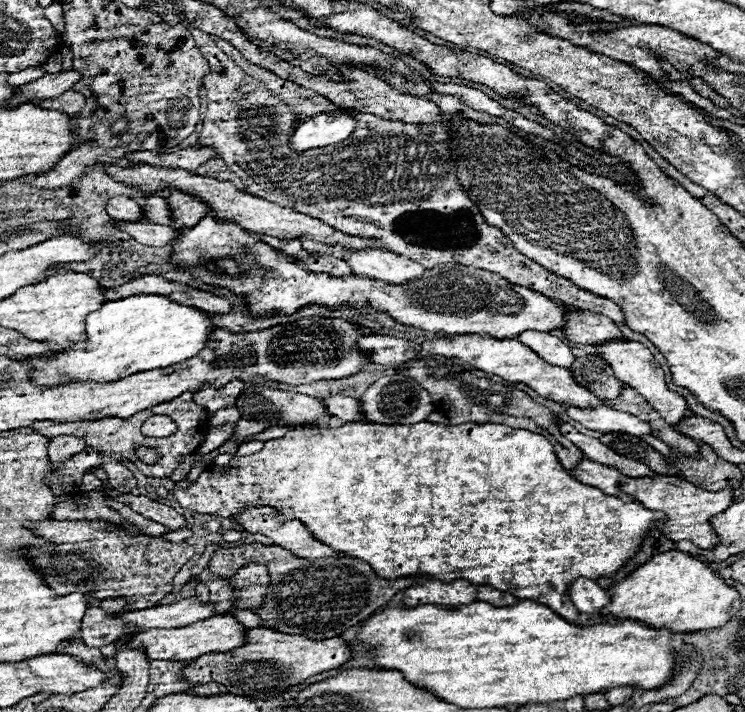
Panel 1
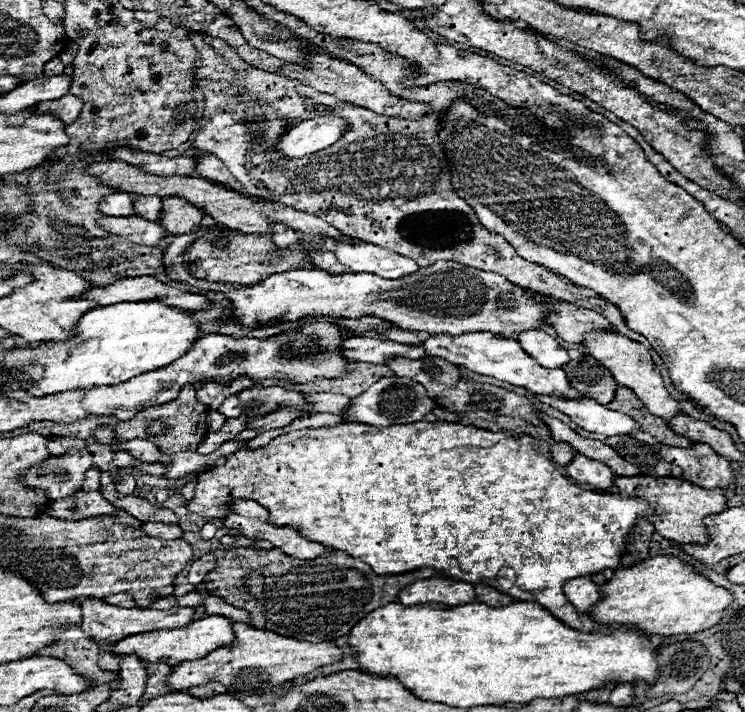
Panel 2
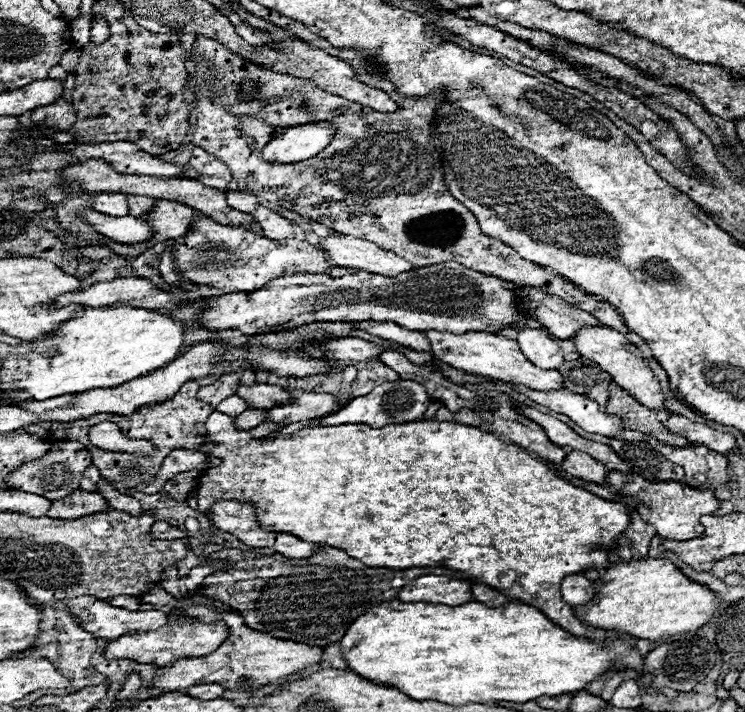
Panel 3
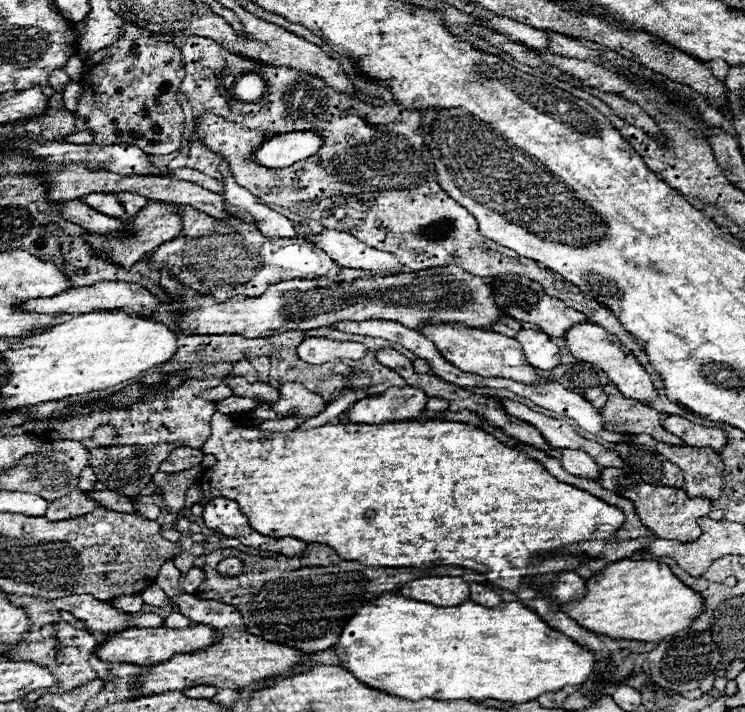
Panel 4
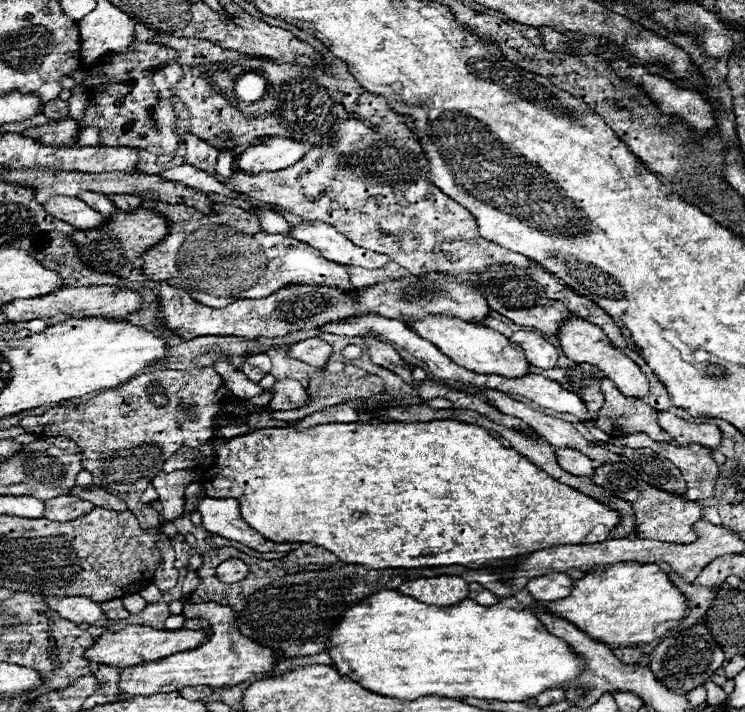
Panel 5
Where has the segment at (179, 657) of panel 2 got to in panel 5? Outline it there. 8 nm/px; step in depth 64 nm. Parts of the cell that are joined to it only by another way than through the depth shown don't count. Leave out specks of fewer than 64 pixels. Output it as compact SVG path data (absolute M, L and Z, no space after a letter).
M128 626L120 632L108 632L94 642L90 652L86 652L88 660L98 662L98 664L108 664L108 666L136 666L136 664L146 664L146 662L156 662L162 658L168 658L176 652L186 652L202 646L208 640L208 632L204 630L156 630L150 626Z

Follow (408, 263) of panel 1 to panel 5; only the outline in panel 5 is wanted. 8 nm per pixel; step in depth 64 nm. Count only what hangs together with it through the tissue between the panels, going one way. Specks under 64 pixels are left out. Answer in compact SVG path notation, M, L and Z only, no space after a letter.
M302 222L300 226L292 226L290 236L296 236L296 240L304 240L304 244L312 244L312 248L320 250L324 258L344 266L360 266L376 270L392 262L388 254L378 254L360 248L344 234L336 232L334 226L324 222Z

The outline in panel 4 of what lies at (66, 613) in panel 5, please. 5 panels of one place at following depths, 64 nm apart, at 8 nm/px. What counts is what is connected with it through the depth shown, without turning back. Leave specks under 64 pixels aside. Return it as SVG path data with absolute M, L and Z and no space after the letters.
M90 594L58 598L58 600L52 600L52 604L58 610L66 610L74 618L82 620L88 632L96 630L106 636L120 634L128 628L158 628L164 624L164 620L158 614L142 614L142 616L128 614L106 602L92 598Z

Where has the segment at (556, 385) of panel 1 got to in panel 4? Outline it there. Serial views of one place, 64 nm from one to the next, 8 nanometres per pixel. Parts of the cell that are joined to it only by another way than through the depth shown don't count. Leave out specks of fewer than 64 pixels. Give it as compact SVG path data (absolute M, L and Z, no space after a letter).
M448 324L446 326L424 326L424 328L420 328L420 332L426 338L430 338L434 342L436 350L442 352L442 356L450 364L456 364L456 368L460 368L462 372L472 372L472 374L478 374L478 376L508 378L508 380L514 380L514 382L530 384L530 386L554 382L552 378L536 374L536 368L532 364L528 364L520 344L516 344L514 338L502 336L498 332L464 328L464 326L448 326Z

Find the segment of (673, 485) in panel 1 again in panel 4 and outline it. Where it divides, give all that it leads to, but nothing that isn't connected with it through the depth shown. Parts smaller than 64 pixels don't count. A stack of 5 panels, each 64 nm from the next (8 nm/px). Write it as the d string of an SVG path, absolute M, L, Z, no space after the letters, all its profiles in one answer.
M602 468L602 476L598 480L604 488L616 492L618 496L630 498L634 502L636 514L644 526L648 526L658 538L678 540L678 542L692 542L702 534L702 528L696 524L698 518L712 512L712 504L708 498L690 498L684 488L672 486L652 486L642 482L642 478L630 468Z

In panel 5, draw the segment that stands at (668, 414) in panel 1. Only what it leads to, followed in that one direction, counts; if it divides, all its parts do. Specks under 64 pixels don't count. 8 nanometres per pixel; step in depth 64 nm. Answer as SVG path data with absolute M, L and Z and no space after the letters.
M574 316L572 320L568 320L568 324L564 324L564 328L560 328L558 338L560 338L560 346L562 346L564 354L570 360L588 362L588 364L600 368L604 372L604 376L610 378L624 396L630 396L630 398L648 396L648 378L646 378L646 374L622 350L614 348L612 342L608 340L608 336L596 324L590 324L586 320L582 320L580 316Z

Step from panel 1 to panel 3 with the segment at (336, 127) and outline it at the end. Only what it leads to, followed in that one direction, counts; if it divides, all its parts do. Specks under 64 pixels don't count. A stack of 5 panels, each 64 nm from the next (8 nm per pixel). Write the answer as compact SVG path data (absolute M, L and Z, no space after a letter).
M328 120L292 126L266 144L266 148L262 150L262 158L280 164L300 162L324 150L332 142L334 134L336 128Z

